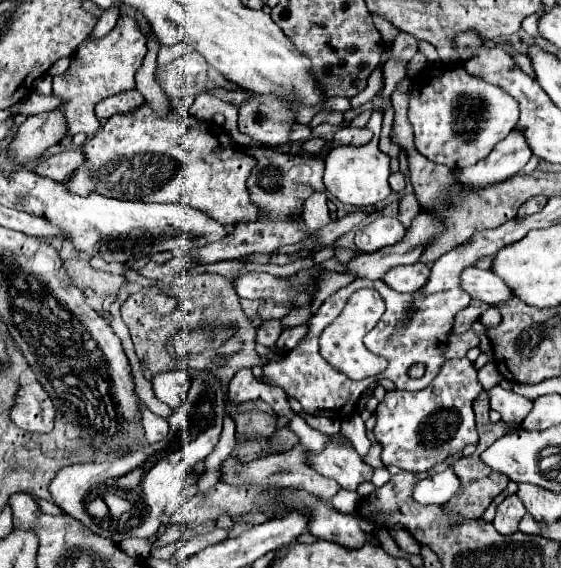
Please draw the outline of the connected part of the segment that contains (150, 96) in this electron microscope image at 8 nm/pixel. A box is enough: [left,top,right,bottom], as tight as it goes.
[135,38,169,114]

